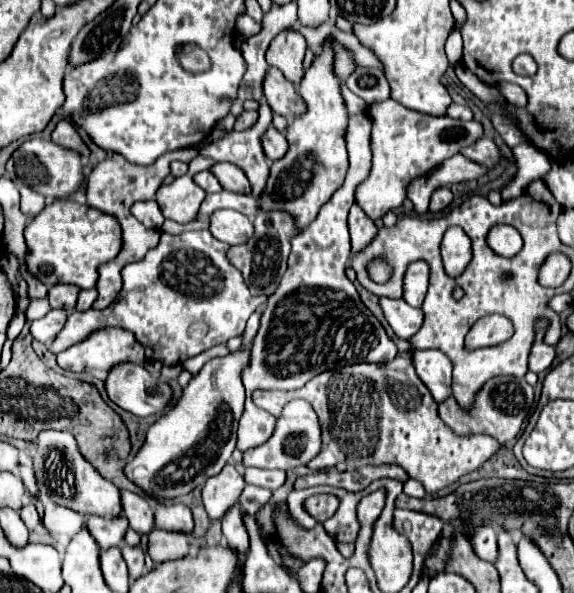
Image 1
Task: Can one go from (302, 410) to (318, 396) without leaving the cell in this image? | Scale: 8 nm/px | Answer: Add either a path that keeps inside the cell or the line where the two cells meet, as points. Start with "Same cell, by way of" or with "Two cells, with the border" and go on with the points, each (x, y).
Two cells, with the border (277, 417), (281, 415), (285, 404), (288, 404), (291, 400), (308, 400), (313, 405), (321, 425), (322, 448), (318, 456), (315, 456), (308, 465)

